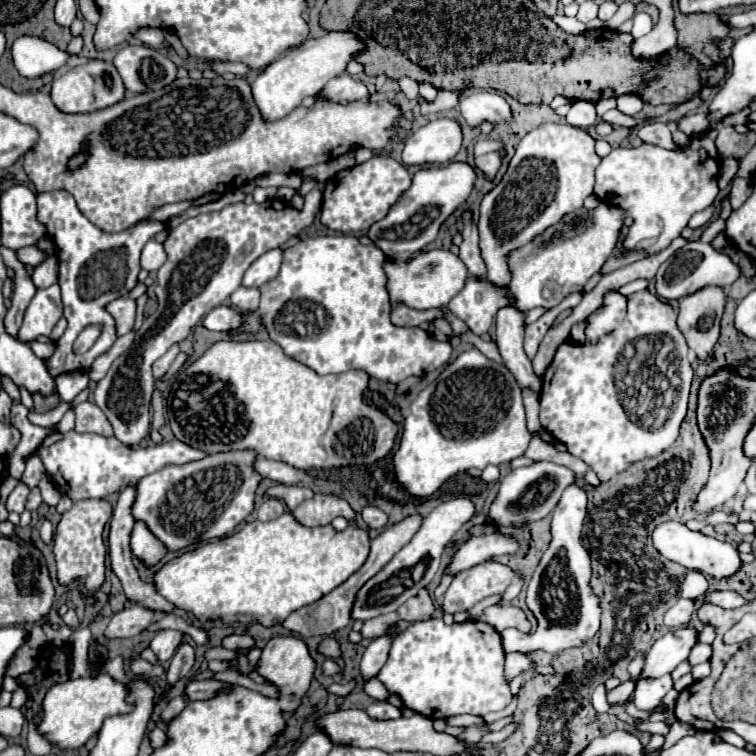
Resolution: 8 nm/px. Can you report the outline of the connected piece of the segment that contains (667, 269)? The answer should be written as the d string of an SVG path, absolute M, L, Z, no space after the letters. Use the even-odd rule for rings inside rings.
M691 241L687 245L683 245L679 251L675 251L657 271L657 295L661 299L673 301L673 299L681 299L689 293L695 293L701 287L707 285L721 285L721 287L729 287L731 283L735 283L739 277L743 275L741 267L737 263L733 263L725 253L717 251L713 245L703 243L703 241Z

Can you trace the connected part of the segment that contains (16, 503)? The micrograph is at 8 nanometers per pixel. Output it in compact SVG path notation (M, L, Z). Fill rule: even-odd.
M21 481L15 491L9 495L7 499L7 511L15 511L15 513L21 513L25 509L25 501L27 501L27 495L29 495L29 487Z

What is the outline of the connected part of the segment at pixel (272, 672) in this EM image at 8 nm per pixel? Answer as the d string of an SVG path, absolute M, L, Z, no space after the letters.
M287 635L287 637L273 637L271 641L267 641L267 645L263 647L261 659L259 659L257 673L261 673L269 683L279 687L279 691L281 691L279 705L283 707L283 711L291 713L295 709L295 705L299 703L299 699L305 697L305 693L309 689L309 683L313 679L315 667L317 667L317 663L311 657L309 647L305 645L305 641L299 639L299 637Z

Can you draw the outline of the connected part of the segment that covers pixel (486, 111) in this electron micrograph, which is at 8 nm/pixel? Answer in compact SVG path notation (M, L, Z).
M471 91L461 97L461 113L469 127L479 127L481 123L511 123L513 113L509 103L491 91Z

